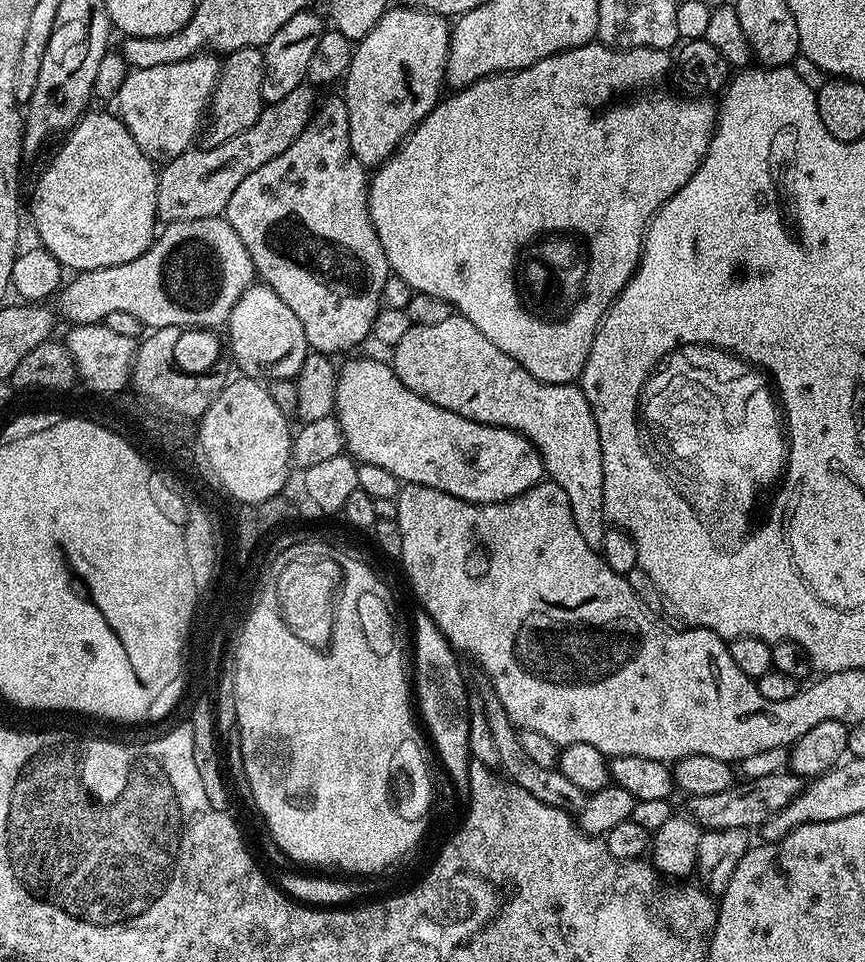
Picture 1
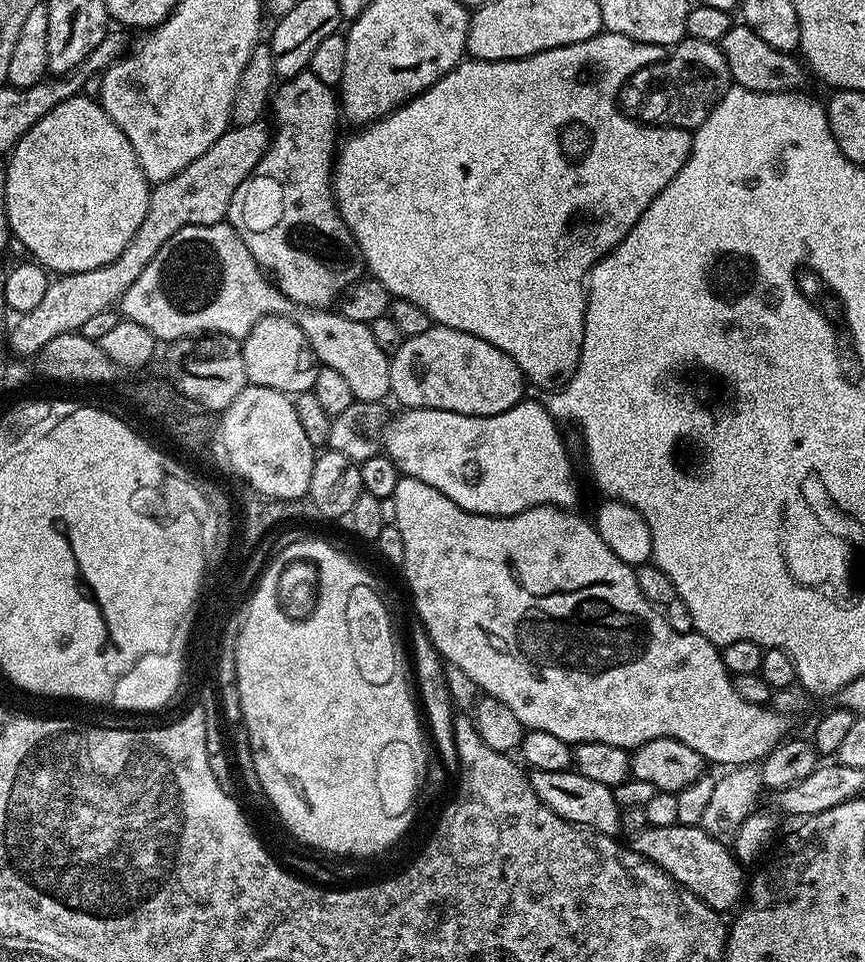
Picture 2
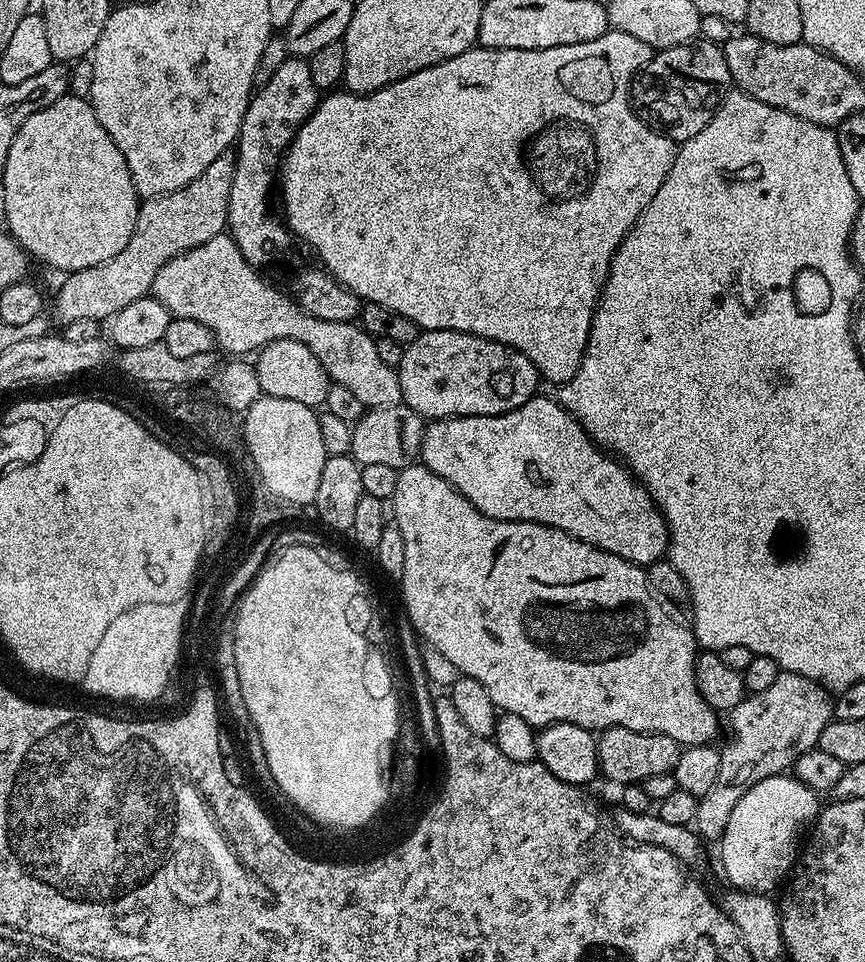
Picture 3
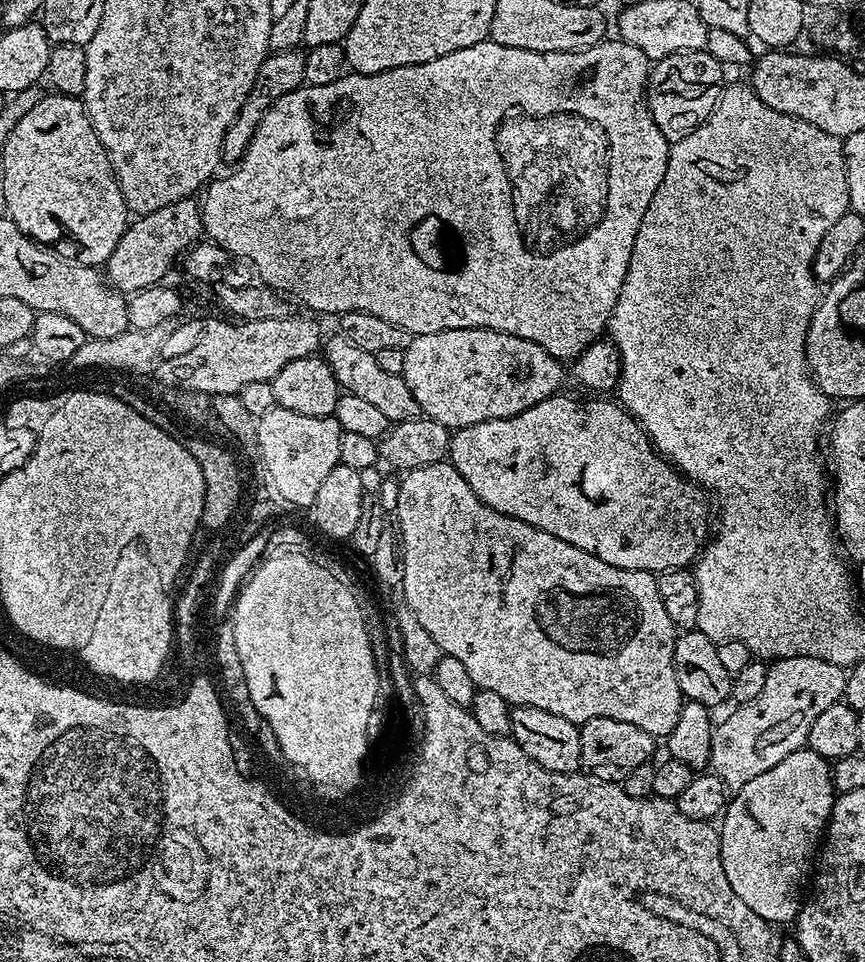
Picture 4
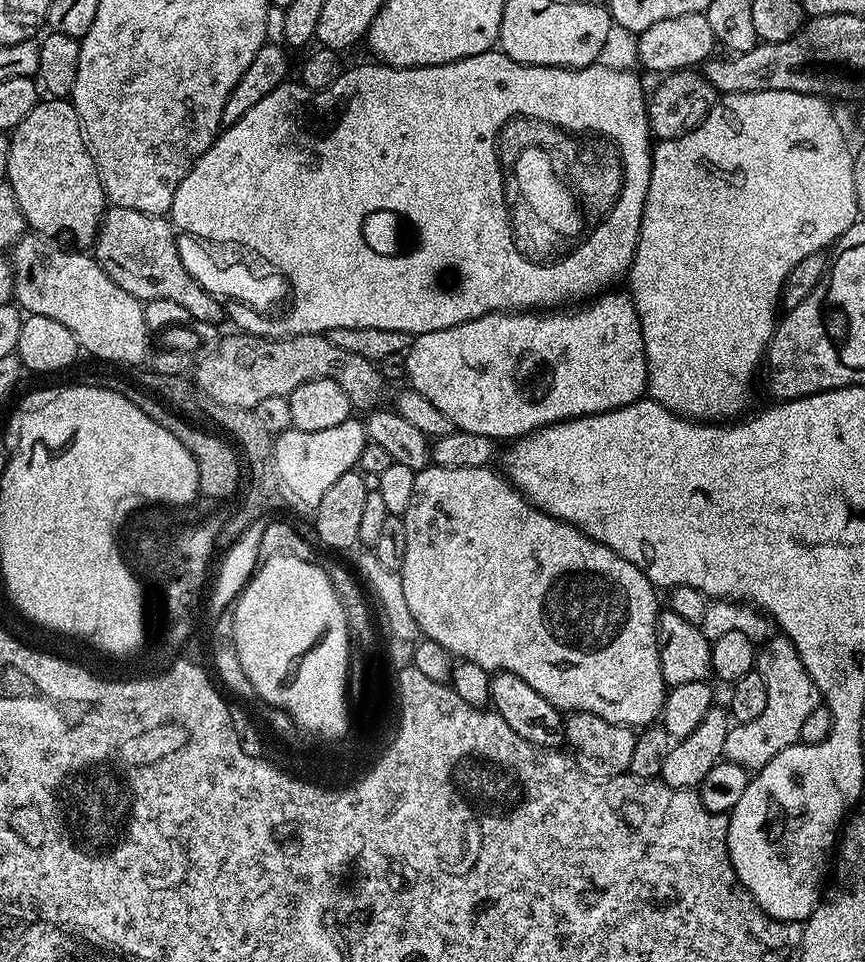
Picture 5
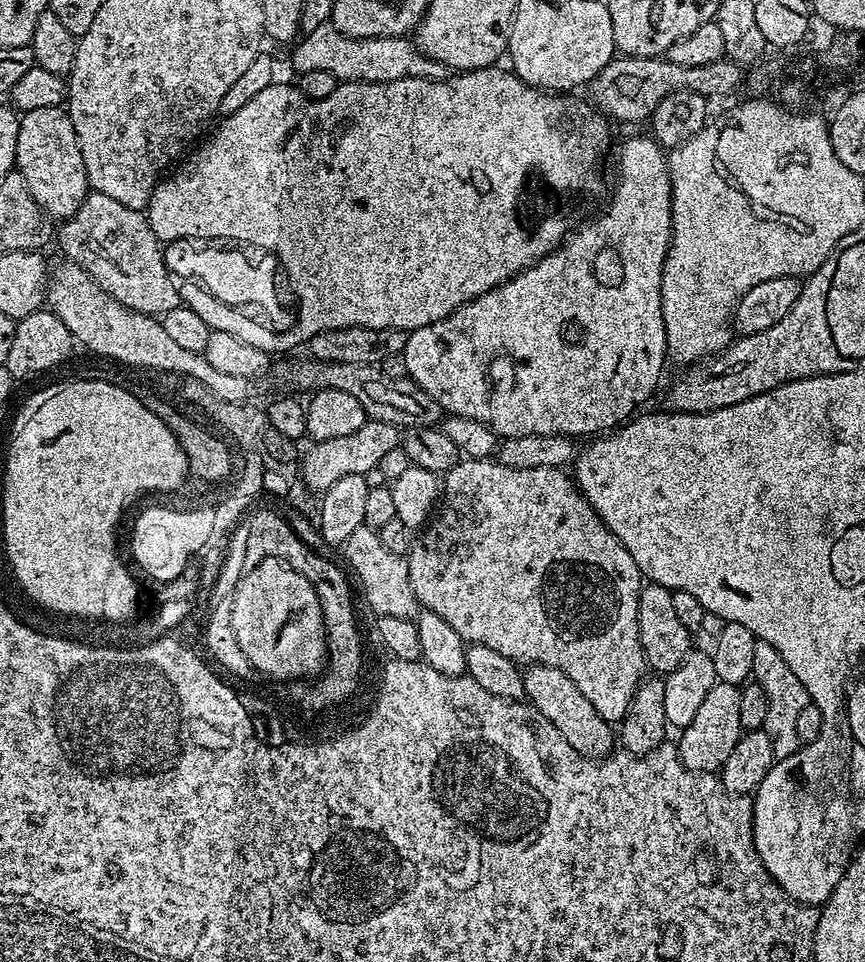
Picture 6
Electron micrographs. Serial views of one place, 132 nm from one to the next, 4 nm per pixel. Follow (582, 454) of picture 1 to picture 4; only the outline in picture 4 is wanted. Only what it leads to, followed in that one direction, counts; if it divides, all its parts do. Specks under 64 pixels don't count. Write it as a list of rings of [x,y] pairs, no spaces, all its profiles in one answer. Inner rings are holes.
[[[443,328],[434,334],[413,336],[410,346],[404,349],[403,378],[406,386],[410,386],[410,394],[414,394],[421,413],[427,419],[455,430],[513,416],[557,395],[564,380],[564,368],[565,365],[555,360],[542,346],[514,334],[489,328]]]

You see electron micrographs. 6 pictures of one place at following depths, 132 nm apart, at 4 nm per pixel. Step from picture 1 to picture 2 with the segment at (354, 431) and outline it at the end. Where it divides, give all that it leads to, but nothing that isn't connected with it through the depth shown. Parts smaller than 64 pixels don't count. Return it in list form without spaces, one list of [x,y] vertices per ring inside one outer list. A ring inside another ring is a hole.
[[[521,399],[520,403],[516,404],[513,408],[497,416],[467,416],[466,414],[458,414],[450,410],[404,408],[401,411],[401,416],[396,416],[393,420],[391,417],[387,421],[382,441],[383,451],[397,464],[403,475],[410,478],[418,478],[418,482],[426,482],[426,486],[434,486],[434,490],[446,494],[446,498],[450,498],[450,502],[454,502],[458,506],[462,506],[462,510],[470,510],[474,514],[482,514],[483,516],[513,516],[514,514],[522,514],[522,510],[530,510],[534,506],[546,506],[547,504],[552,504],[556,508],[575,509],[577,507],[576,503],[580,500],[580,484],[576,481],[576,468],[572,465],[572,456],[568,453],[568,448],[564,445],[563,438],[560,437],[561,425],[555,416],[550,415],[547,407],[541,401],[539,404],[536,400],[528,399]]]

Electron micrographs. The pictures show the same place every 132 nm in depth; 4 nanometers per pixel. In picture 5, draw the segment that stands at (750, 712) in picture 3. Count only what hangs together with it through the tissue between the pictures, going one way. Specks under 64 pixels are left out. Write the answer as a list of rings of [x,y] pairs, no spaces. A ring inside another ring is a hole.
[[[783,634],[774,636],[763,645],[765,648],[761,647],[756,653],[755,671],[760,672],[762,682],[766,682],[766,710],[762,710],[762,715],[754,718],[754,722],[729,727],[726,734],[723,759],[749,770],[764,768],[766,762],[774,758],[774,754],[782,754],[782,750],[797,743],[804,719],[809,716],[810,710],[822,704],[820,691],[816,689],[806,666],[802,666],[798,650],[794,650],[792,643]]]

